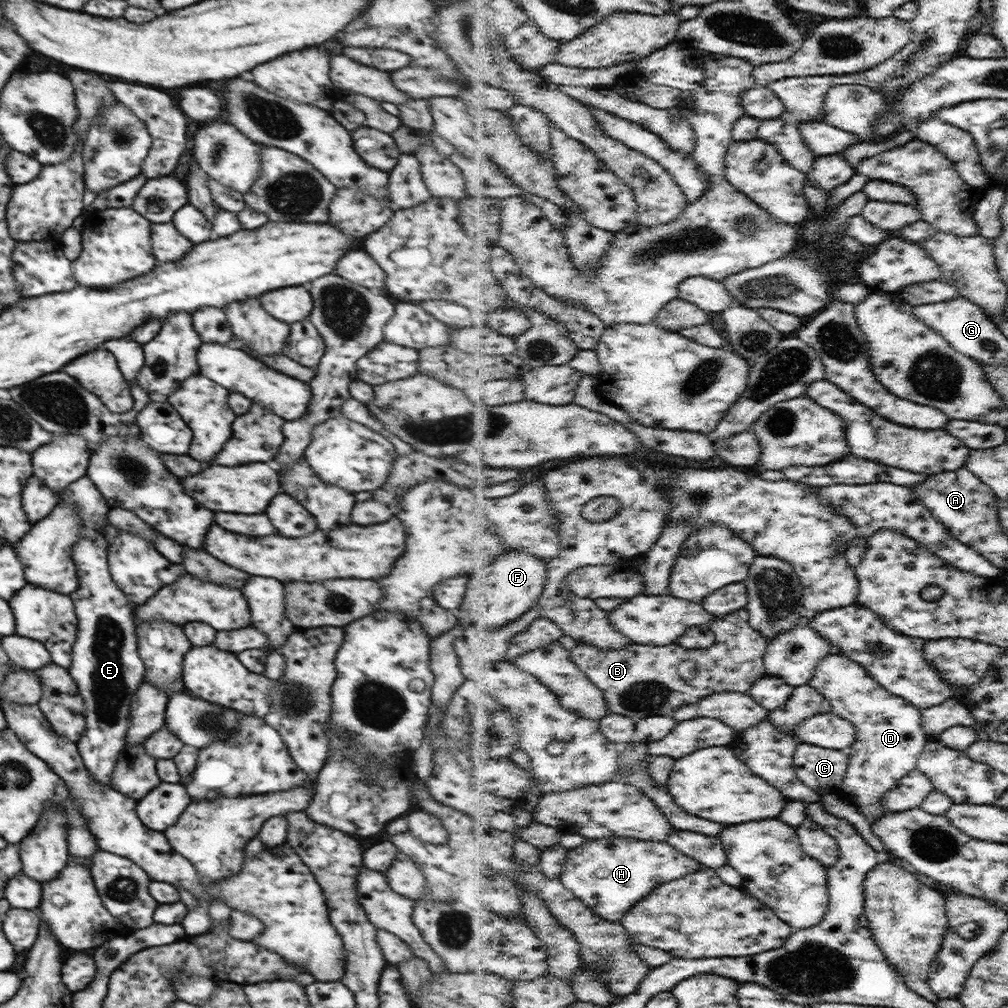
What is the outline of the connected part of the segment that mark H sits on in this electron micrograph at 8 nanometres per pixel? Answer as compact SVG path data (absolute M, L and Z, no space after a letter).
M614 837L588 840L584 846L572 849L561 880L598 915L620 923L657 888L698 873L702 866L700 861L680 852L669 842Z

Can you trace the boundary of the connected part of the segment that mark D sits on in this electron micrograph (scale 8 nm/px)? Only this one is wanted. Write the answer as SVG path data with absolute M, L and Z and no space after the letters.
M843 652L827 656L818 667L817 674L810 681L823 692L832 702L833 711L848 720L854 721L857 725L857 743L849 750L851 755L849 764L849 774L846 777L845 785L842 790L848 798L866 814L870 821L880 820L889 814L885 807L887 794L894 790L901 780L908 776L912 771L916 771L919 763L919 756L927 746L928 733L921 724L921 716L924 711L918 708L913 702L896 696L888 688L882 686L868 668L859 662L852 660Z

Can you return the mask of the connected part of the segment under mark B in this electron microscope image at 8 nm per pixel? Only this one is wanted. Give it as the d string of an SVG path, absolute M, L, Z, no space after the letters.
M747 608L726 616L717 617L711 628L716 632L716 645L708 649L688 649L679 643L669 646L634 644L626 649L600 649L596 645L579 643L571 651L574 662L605 692L614 713L633 718L637 723L650 716L670 716L685 705L702 702L709 696L731 690L750 695L754 685L770 676L766 666L769 640L751 624Z

